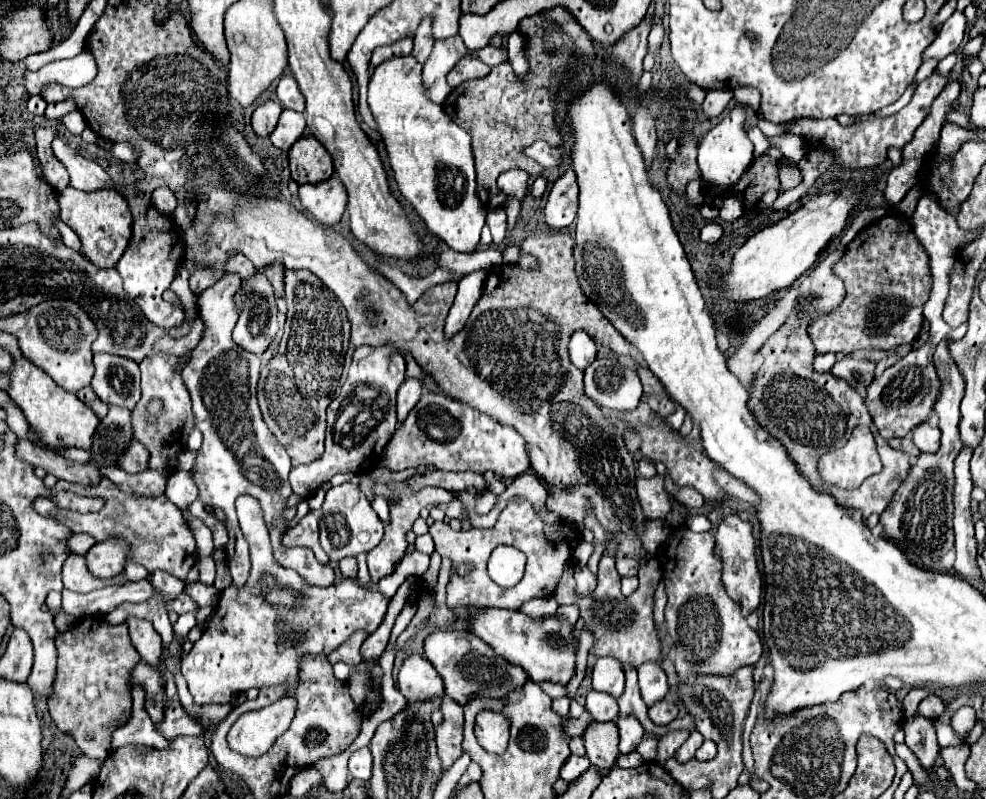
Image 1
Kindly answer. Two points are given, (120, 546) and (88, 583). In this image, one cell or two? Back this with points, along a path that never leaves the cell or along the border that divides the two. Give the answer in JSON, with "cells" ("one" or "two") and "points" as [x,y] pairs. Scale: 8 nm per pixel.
{"cells":"two","points":[[85,556],[87,567],[90,569],[91,575],[94,575],[99,579],[112,579],[118,577],[119,575],[123,576]]}

